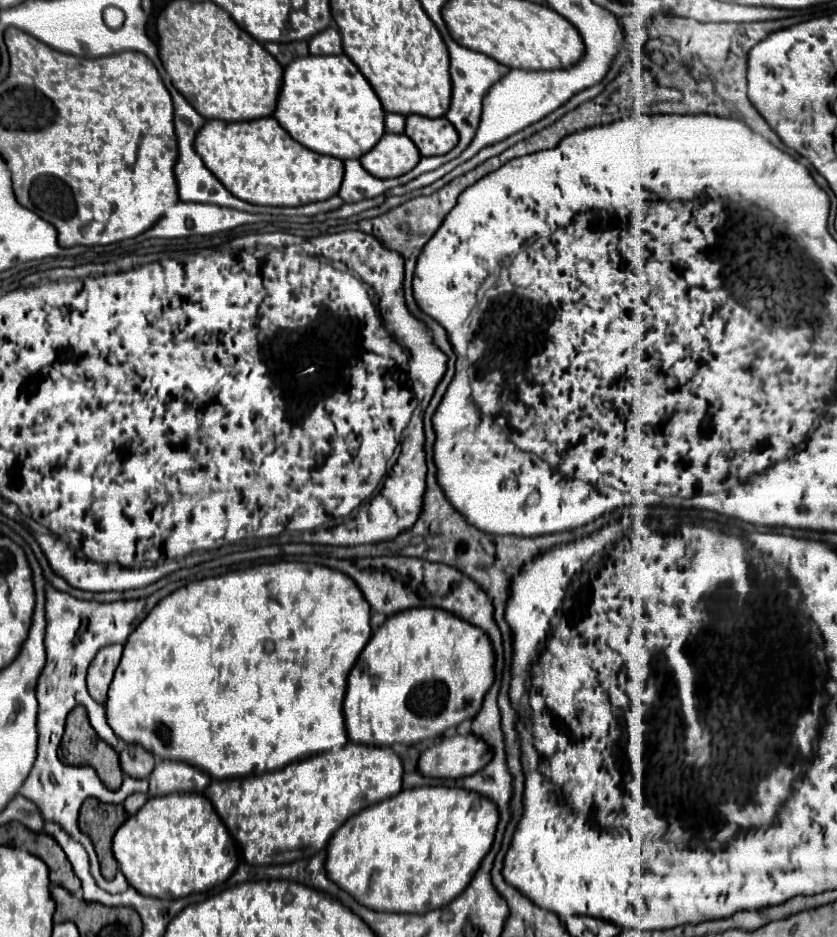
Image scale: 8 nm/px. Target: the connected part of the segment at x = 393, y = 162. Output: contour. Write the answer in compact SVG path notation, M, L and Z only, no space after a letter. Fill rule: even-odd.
M384 134L380 144L360 158L360 164L376 178L386 174L406 174L420 160L418 148L406 134Z

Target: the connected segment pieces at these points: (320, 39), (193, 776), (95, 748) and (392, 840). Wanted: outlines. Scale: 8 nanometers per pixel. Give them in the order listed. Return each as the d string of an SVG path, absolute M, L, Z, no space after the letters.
M334 26L314 36L308 42L308 46L310 46L310 54L342 54L342 38Z
M158 760L150 774L150 796L164 796L166 792L204 792L210 776L192 764L180 760Z
M76 706L74 710L70 710L70 714L66 718L66 732L64 732L64 738L62 738L62 758L60 760L66 762L66 764L74 764L74 766L90 764L90 766L96 768L100 780L108 788L116 790L116 788L122 786L124 774L122 774L122 768L120 768L118 752L94 732L94 728L88 722L88 714L86 714L86 708L84 706Z
M420 786L366 808L346 820L328 844L328 876L360 904L380 912L424 914L450 904L470 884L480 862L490 852L498 824L498 808L486 796L464 788Z

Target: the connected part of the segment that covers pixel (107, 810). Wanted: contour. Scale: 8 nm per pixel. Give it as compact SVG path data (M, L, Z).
M88 798L82 804L78 820L80 830L92 838L96 854L100 856L100 868L104 872L104 878L114 878L118 872L118 862L112 854L112 838L126 818L128 814L122 804L104 804L96 798Z

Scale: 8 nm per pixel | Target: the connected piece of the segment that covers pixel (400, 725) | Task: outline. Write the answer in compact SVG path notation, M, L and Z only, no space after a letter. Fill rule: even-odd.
M408 608L402 610L394 616L388 616L386 622L382 624L382 628L378 628L370 642L366 644L366 648L360 654L360 660L356 660L350 676L348 676L348 690L346 690L346 698L344 698L344 718L346 718L346 730L348 730L348 738L352 742L360 742L360 744L368 744L368 746L392 746L392 744L414 744L420 740L428 740L432 736L438 736L442 732L446 732L452 726L458 726L460 722L474 718L484 702L484 696L488 694L488 690L494 684L494 646L492 640L488 638L488 634L482 628L474 628L470 622L458 618L456 614L442 610L442 608Z

